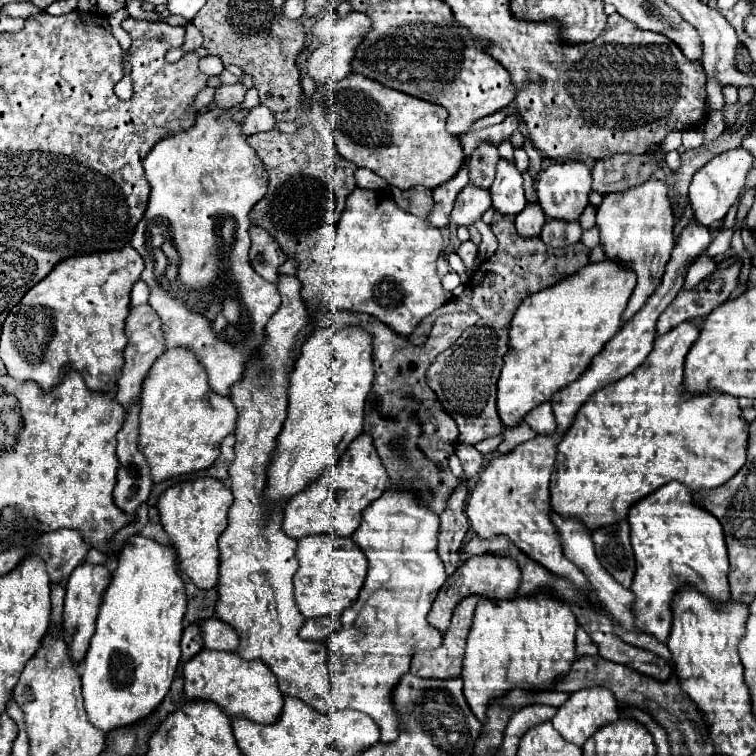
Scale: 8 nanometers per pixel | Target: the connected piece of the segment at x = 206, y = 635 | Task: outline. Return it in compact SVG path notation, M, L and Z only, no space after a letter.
M207 619L201 627L205 649L215 651L237 651L237 645L241 643L239 633L225 621L219 619Z

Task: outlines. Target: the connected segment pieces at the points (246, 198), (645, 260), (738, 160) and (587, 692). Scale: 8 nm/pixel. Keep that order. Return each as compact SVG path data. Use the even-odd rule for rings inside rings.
M209 109L207 113L201 113L197 115L197 121L191 129L187 131L177 131L177 133L167 133L165 137L161 137L153 147L151 151L147 153L147 159L145 159L145 177L151 185L151 197L149 197L149 207L143 215L143 219L137 223L135 227L135 233L133 233L133 239L131 239L131 245L137 249L137 253L143 257L145 261L145 269L141 273L141 279L145 283L149 283L151 287L151 297L149 297L149 305L157 311L157 315L161 317L161 329L163 329L163 335L165 335L165 341L167 341L167 349L169 347L189 347L191 351L195 351L197 359L203 363L203 367L207 369L207 375L209 375L209 383L211 383L211 389L219 395L229 395L229 385L233 385L233 381L239 381L241 379L241 373L245 369L245 357L253 357L255 349L261 345L263 341L263 327L265 323L269 321L269 317L277 311L279 307L279 293L277 293L277 287L269 281L265 281L263 277L259 277L251 263L249 263L249 211L251 207L267 193L267 173L265 173L265 167L261 163L261 159L257 157L257 153L249 147L247 143L247 135L241 133L241 125L235 123L231 119L231 113L229 109Z
M649 179L643 185L629 187L627 191L603 195L603 203L597 207L597 225L601 229L601 245L605 247L607 259L625 263L637 273L635 291L623 313L623 321L627 321L661 283L665 263L675 247L675 207L671 203L667 183Z
M735 147L731 151L715 155L707 165L703 165L693 175L691 185L689 185L689 203L691 203L693 215L697 217L699 223L709 227L709 225L719 223L727 215L729 207L737 201L739 193L745 189L747 173L753 167L753 159L755 157L751 155L751 151L747 151L745 147Z
M587 687L571 693L569 699L557 707L551 723L567 741L583 747L597 727L615 721L617 717L619 703L613 693L605 687Z

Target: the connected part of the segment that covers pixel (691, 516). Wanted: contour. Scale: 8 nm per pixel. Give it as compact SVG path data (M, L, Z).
M671 481L631 505L627 521L635 553L635 577L631 591L635 593L633 611L639 629L659 641L665 641L671 631L673 593L685 583L695 585L715 603L727 601L729 561L721 523L705 509L693 505L691 491L685 489L681 481Z

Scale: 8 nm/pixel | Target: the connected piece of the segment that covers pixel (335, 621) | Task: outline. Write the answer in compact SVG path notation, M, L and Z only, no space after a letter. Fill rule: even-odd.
M317 617L317 619L307 619L305 625L301 627L299 635L301 639L311 639L311 641L327 641L331 633L341 629L341 619L339 617Z

